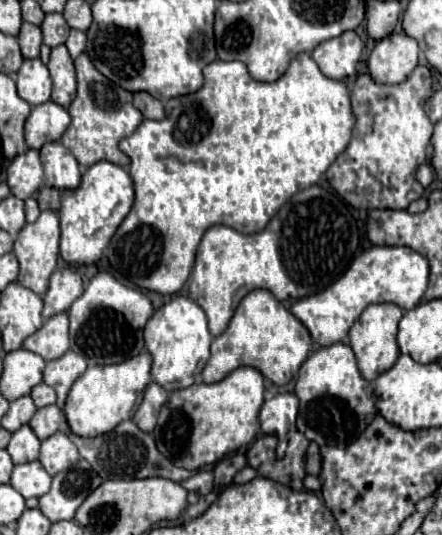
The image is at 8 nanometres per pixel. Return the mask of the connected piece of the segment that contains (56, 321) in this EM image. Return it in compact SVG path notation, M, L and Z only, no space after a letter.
M67 313L49 317L39 331L29 335L23 343L25 349L41 355L45 361L63 357L69 351L69 319Z

